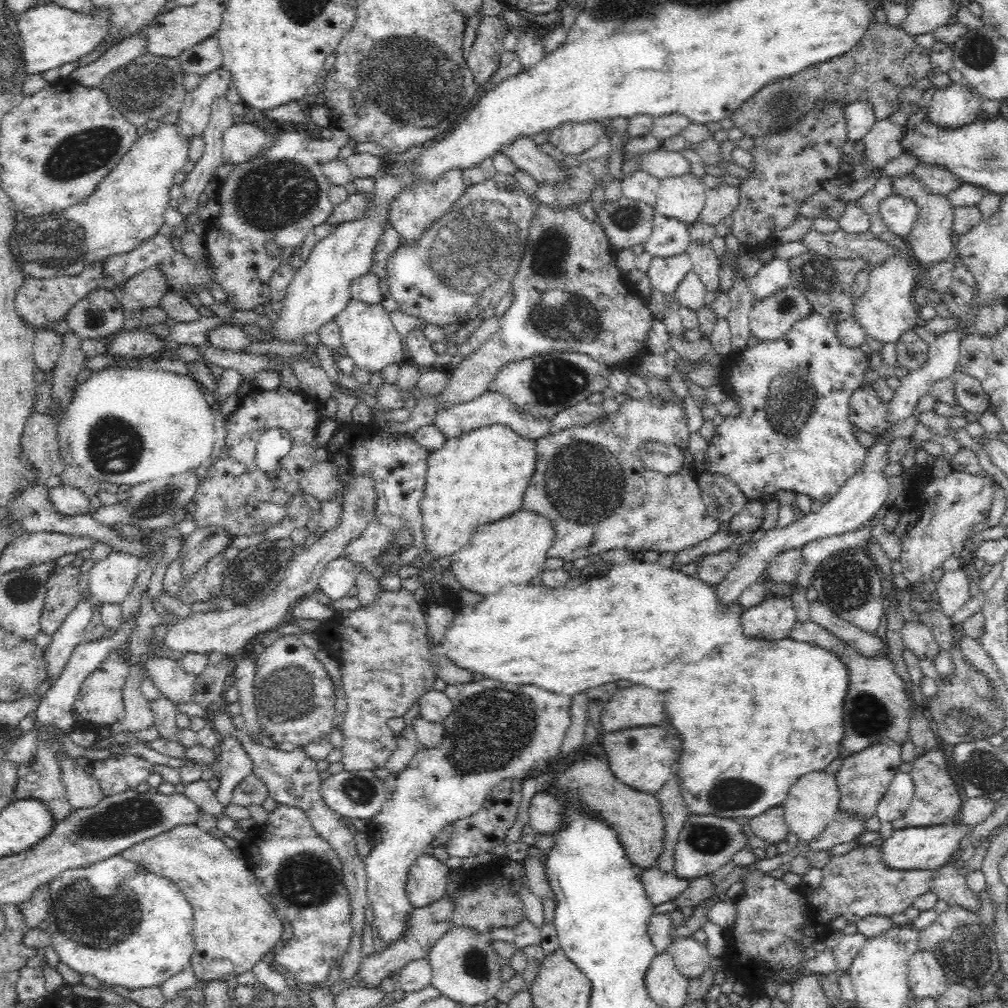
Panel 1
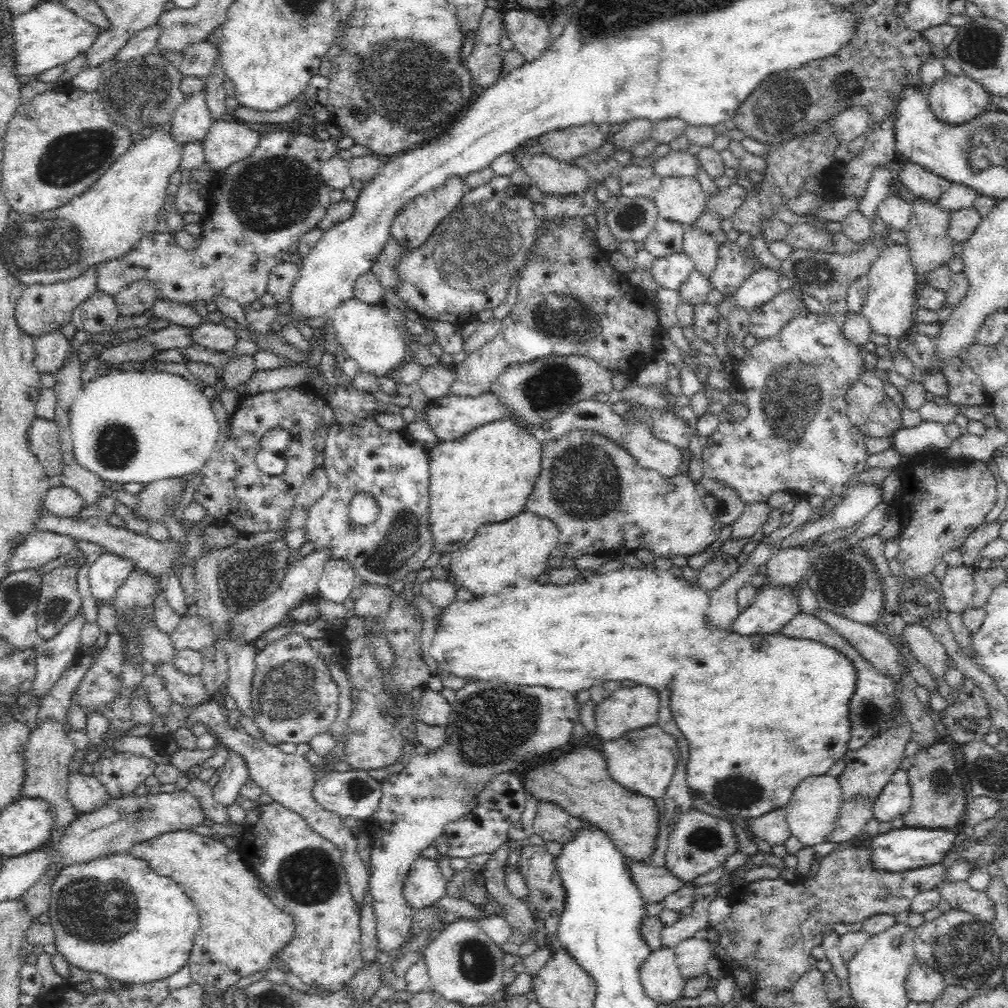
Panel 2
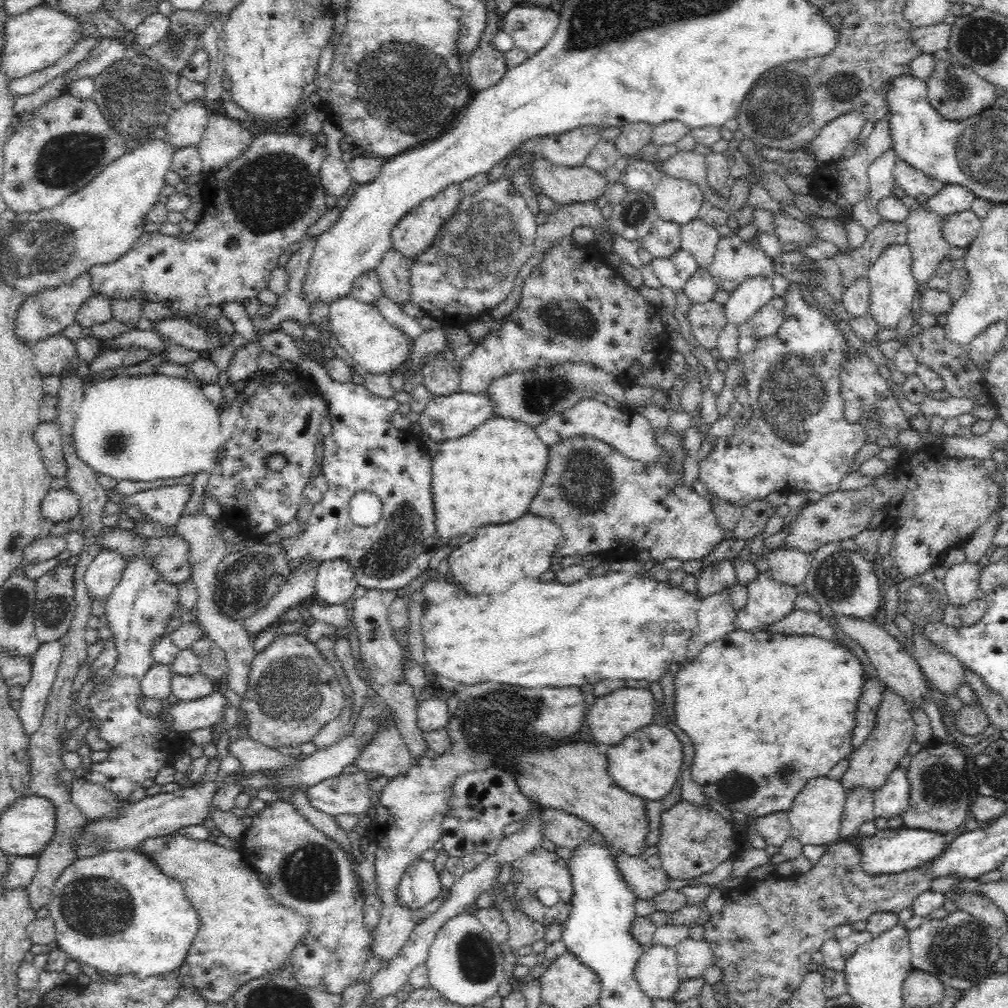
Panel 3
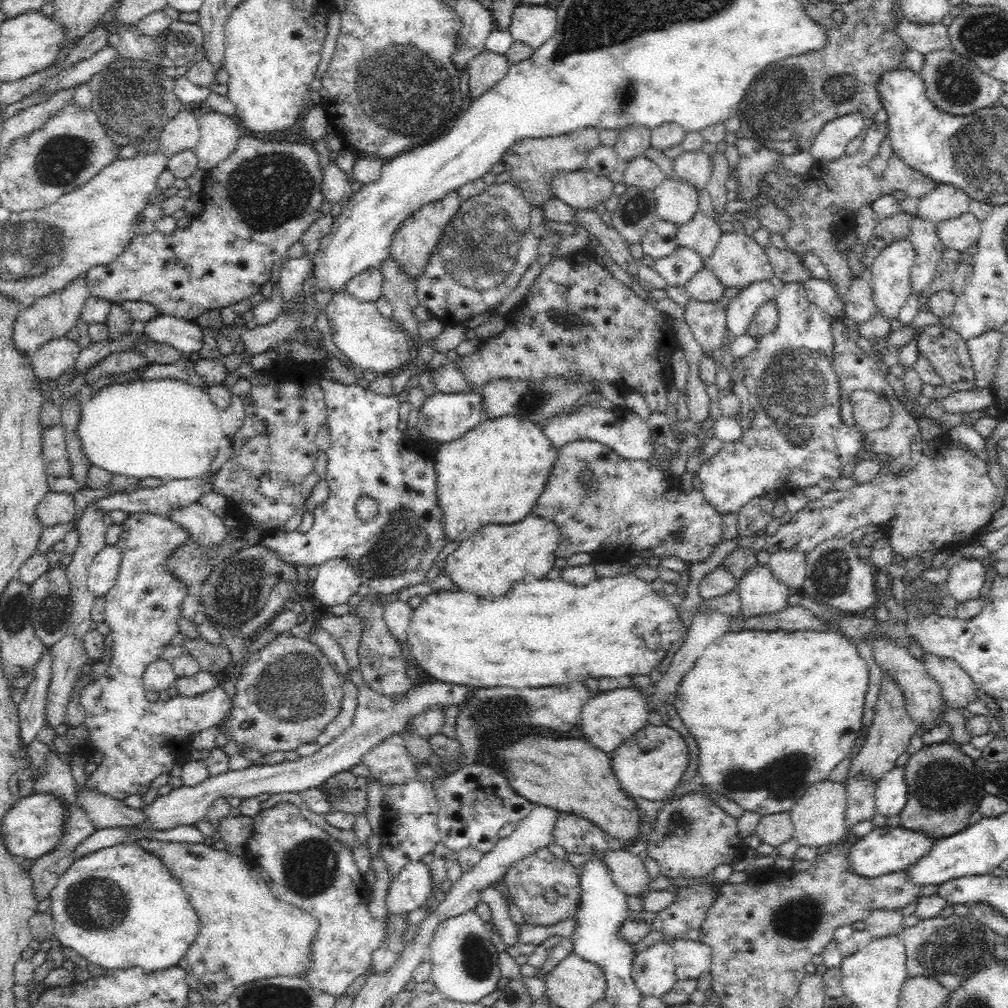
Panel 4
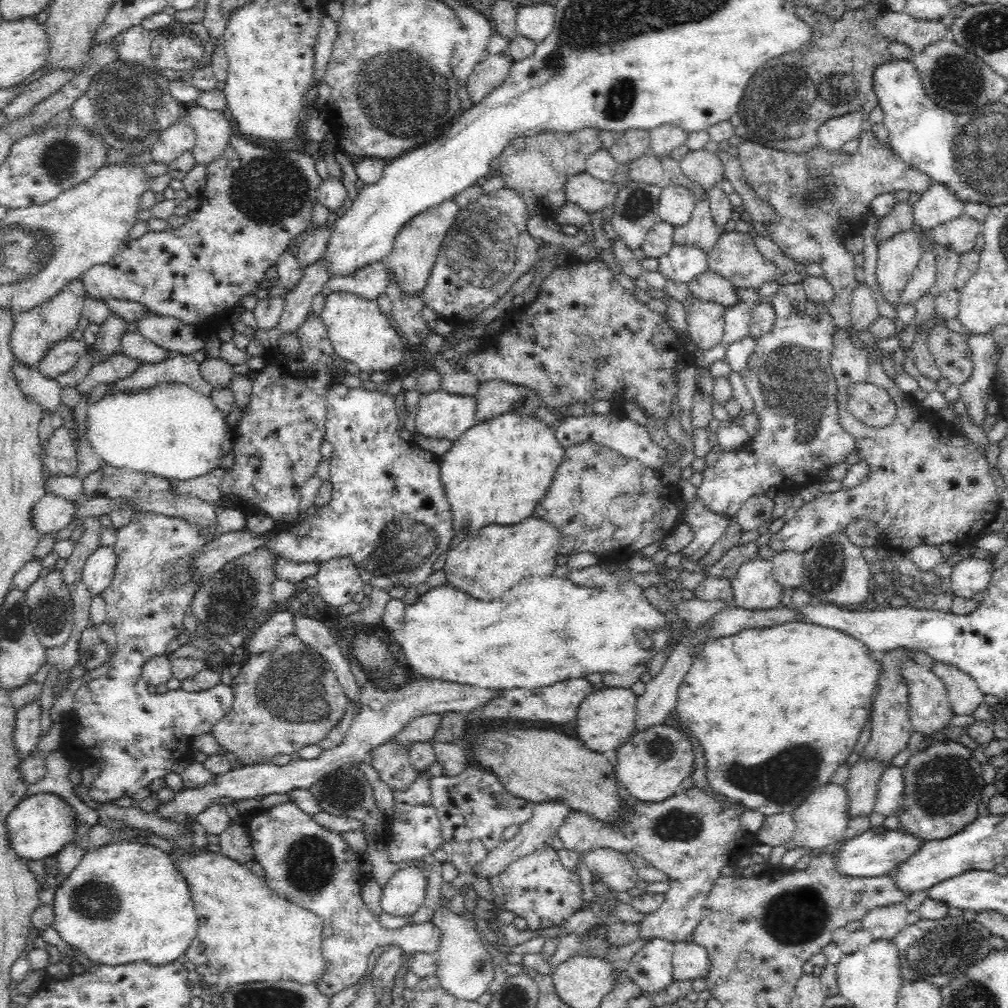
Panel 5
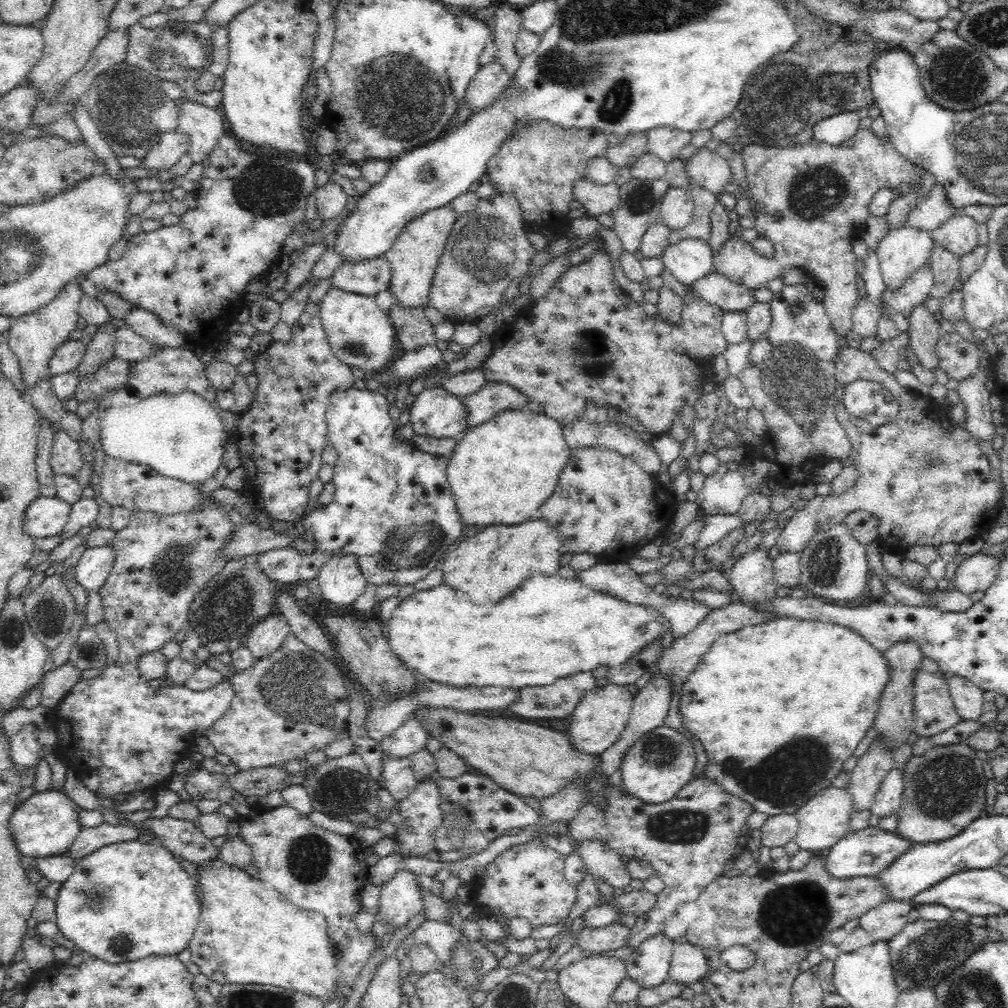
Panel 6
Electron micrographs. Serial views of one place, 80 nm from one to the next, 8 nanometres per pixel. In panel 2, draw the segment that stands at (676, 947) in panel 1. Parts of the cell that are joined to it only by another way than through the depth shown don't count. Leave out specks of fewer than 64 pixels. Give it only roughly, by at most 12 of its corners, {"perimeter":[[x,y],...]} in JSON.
{"perimeter":[[695,937],[673,950],[685,981],[714,960],[708,941]]}

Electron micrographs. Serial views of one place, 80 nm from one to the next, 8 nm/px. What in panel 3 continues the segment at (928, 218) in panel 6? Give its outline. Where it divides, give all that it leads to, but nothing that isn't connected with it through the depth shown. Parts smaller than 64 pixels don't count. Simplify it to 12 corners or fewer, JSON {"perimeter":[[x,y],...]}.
{"perimeter":[[959,184],[931,197],[924,210],[939,218],[970,210],[977,197]]}

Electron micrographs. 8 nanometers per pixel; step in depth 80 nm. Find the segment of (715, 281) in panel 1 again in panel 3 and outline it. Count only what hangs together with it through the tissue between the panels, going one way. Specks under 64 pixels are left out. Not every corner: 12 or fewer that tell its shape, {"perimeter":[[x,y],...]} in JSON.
{"perimeter":[[696,218],[681,226],[681,250],[699,268],[714,261],[716,228]]}

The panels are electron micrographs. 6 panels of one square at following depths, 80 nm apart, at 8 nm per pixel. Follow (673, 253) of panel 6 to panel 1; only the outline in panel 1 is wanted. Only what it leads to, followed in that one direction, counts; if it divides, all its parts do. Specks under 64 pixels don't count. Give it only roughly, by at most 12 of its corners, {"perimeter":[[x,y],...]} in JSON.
{"perimeter":[[686,253],[654,257],[651,288],[671,295],[692,268]]}

